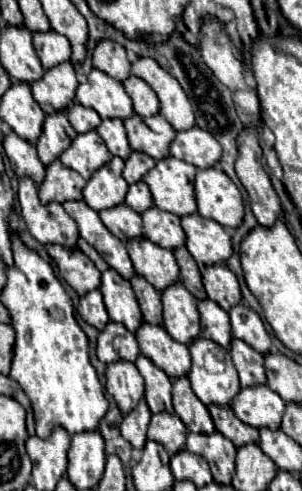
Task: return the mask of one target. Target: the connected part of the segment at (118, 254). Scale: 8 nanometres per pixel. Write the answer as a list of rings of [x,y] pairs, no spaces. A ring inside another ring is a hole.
[[[65,202],[63,208],[77,222],[81,238],[87,240],[113,270],[117,270],[125,280],[131,280],[135,276],[135,270],[127,248],[105,228],[99,214],[93,208],[87,208],[87,204],[83,202]]]

